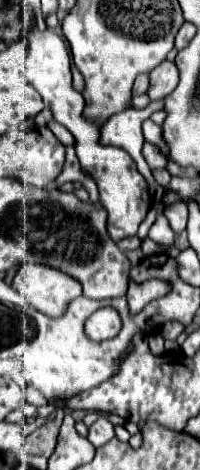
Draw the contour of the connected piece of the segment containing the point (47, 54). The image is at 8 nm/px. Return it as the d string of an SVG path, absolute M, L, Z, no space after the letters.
M46 30L28 32L30 54L24 62L24 76L42 96L46 108L52 112L54 120L70 130L74 136L74 150L82 164L82 168L94 178L100 192L100 204L108 212L108 234L114 242L122 238L136 236L140 222L146 218L152 196L148 190L146 178L138 172L136 162L130 154L116 146L100 144L100 126L98 122L84 116L84 96L72 88L72 72L70 72L70 54L62 36Z

